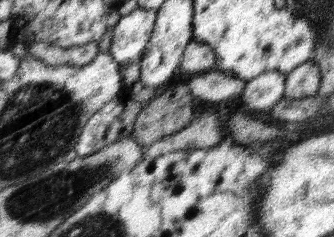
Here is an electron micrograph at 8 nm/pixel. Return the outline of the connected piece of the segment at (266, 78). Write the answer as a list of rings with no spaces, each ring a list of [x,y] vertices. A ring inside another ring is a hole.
[[[279,71],[263,72],[246,81],[244,92],[239,97],[248,109],[269,112],[285,96],[286,75]]]

